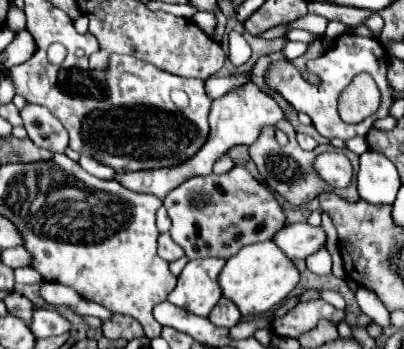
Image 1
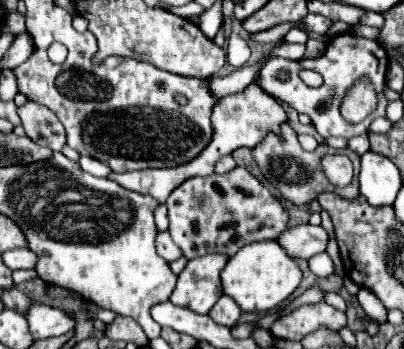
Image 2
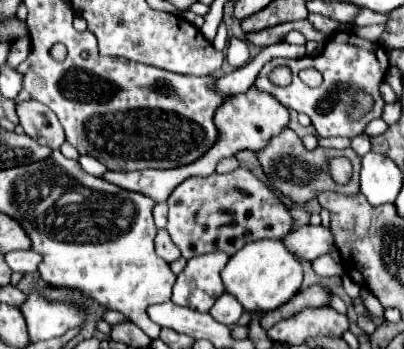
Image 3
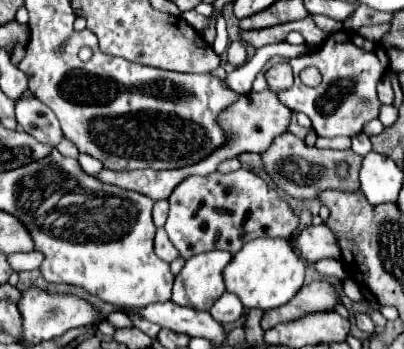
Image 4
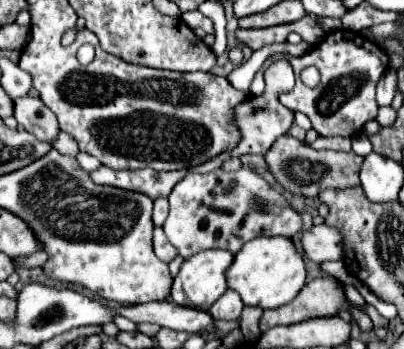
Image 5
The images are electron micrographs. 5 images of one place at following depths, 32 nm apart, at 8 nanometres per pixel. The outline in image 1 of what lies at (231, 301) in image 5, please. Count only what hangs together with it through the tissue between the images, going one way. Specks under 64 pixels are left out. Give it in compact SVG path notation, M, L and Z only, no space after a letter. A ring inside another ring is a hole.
M220 298L208 318L210 318L210 322L212 322L214 326L218 326L218 328L228 328L228 330L230 330L232 326L236 326L236 324L240 322L242 316L240 316L240 310L238 310L230 300Z

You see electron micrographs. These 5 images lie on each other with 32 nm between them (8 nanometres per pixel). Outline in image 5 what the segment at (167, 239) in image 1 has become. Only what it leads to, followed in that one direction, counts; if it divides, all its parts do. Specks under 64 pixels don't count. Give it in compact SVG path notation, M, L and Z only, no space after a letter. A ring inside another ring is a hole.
M156 228L154 230L154 252L164 262L172 262L178 256L176 254L176 248L168 242L168 238L166 238L166 234L164 234L162 228Z

